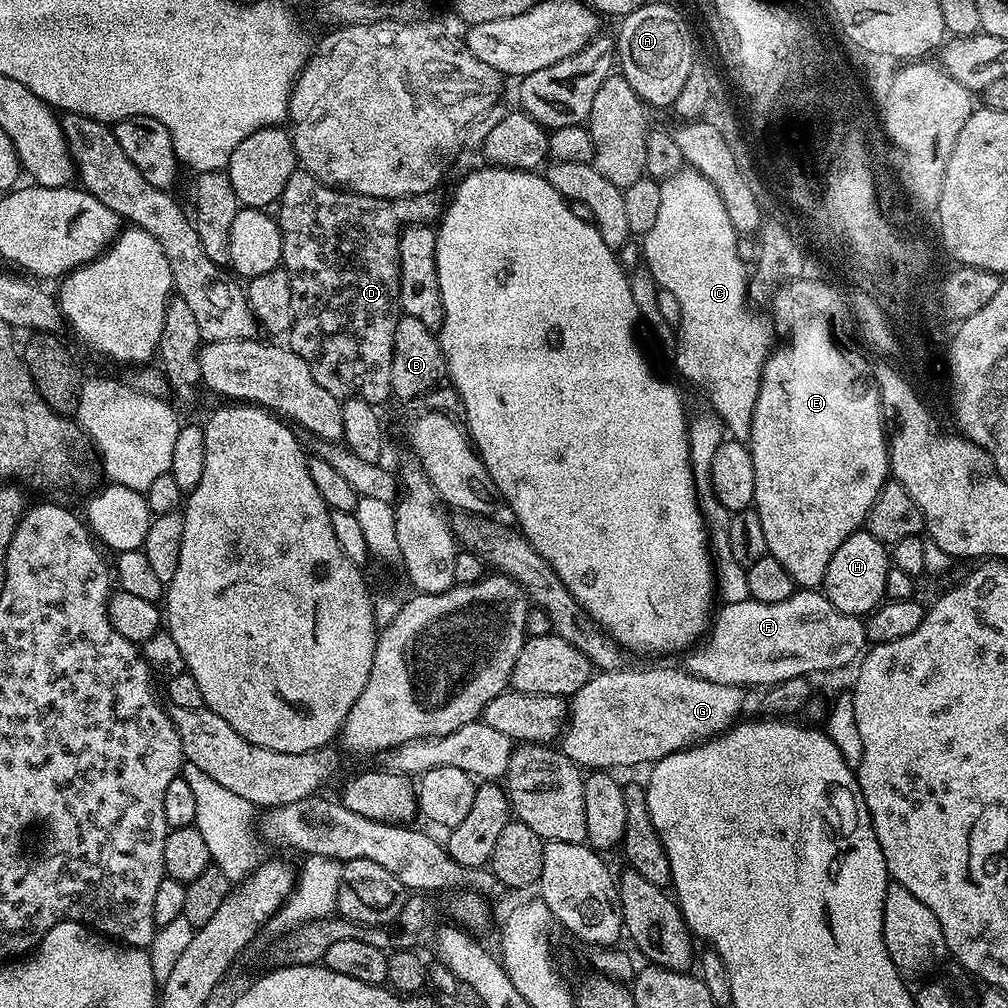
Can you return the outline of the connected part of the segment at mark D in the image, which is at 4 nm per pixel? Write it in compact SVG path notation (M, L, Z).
M297 170L290 178L290 182L286 182L286 190L282 190L278 201L278 223L280 225L280 233L282 234L282 267L290 278L290 286L292 287L292 330L287 333L286 340L293 352L297 352L306 362L306 366L310 366L310 374L314 374L314 382L318 382L318 386L322 386L322 390L326 390L330 394L334 394L336 399L343 402L350 399L365 400L377 406L383 405L384 399L392 396L392 383L390 382L390 370L392 369L392 351L394 350L394 330L398 326L401 318L400 311L400 234L410 224L427 224L439 221L445 207L445 201L440 201L441 193L439 191L427 192L426 194L418 194L417 196L403 196L397 200L387 200L386 198L370 198L366 194L358 194L357 192L346 192L343 188L334 188L330 184L324 184L318 178L314 178L308 172Z

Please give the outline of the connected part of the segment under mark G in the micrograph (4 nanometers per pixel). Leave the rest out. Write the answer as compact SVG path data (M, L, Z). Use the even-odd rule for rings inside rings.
M683 667L676 668L624 668L619 670L600 670L588 679L581 688L576 691L575 696L570 700L570 715L566 721L566 727L559 737L558 748L565 756L584 770L617 770L616 768L632 768L635 764L645 764L651 766L656 761L666 758L675 752L681 752L683 748L690 748L694 744L699 744L705 740L711 740L713 736L719 736L728 731L733 724L737 723L740 711L744 708L743 687L734 684L719 684L710 682L706 678L692 676L689 672L684 671Z

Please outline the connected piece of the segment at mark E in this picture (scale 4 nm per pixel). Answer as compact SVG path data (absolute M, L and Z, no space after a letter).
M812 322L800 326L791 333L789 344L775 349L764 364L760 378L760 393L754 406L752 428L746 443L752 450L754 462L754 508L762 522L762 534L766 534L768 555L772 556L790 574L793 585L804 590L816 590L823 585L826 566L830 566L830 558L850 534L861 531L868 519L868 511L874 506L878 494L890 480L888 467L888 441L886 439L886 421L880 406L880 394L867 379L863 380L858 373L852 372L848 360L843 356L842 348L834 339L829 325L824 322Z

